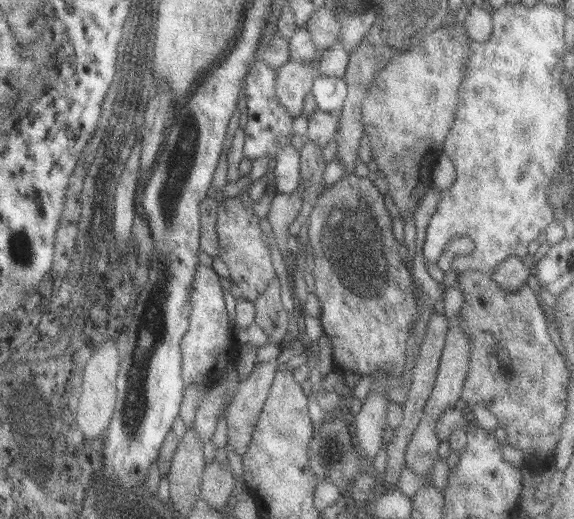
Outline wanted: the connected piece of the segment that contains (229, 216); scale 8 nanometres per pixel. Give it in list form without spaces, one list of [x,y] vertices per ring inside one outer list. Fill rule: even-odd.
[[[223,197],[216,208],[214,225],[218,246],[217,256],[227,267],[230,284],[235,284],[241,298],[247,301],[259,296],[276,278],[269,257],[269,248],[261,239],[259,219],[254,215],[253,210],[245,207],[238,197]]]

